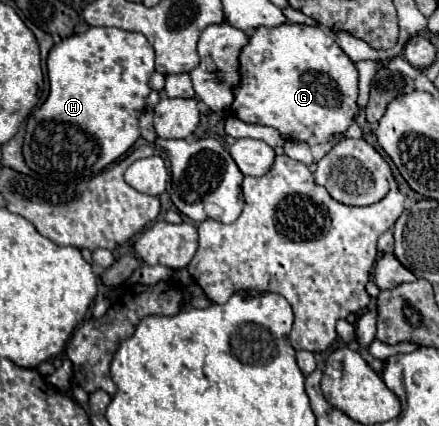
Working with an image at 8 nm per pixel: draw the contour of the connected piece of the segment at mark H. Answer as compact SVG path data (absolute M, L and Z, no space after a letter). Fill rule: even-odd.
M88 28L86 32L82 34L74 34L74 36L68 36L64 38L60 44L56 44L50 54L48 54L48 82L50 82L50 94L46 98L46 102L28 118L26 122L26 136L24 136L24 146L22 146L22 152L24 152L24 160L26 160L26 166L30 170L34 170L44 182L48 184L78 184L78 182L84 182L84 180L90 180L92 176L96 176L98 172L102 172L106 166L110 166L112 162L116 162L120 156L124 156L132 144L140 138L140 128L138 128L138 122L140 122L140 114L146 106L146 98L150 94L150 86L148 86L148 80L154 72L154 48L150 46L150 42L138 34L138 32L126 32L126 30L120 30L120 28ZM74 128L74 134L82 134L82 136L60 136L60 134L68 134L68 130Z

